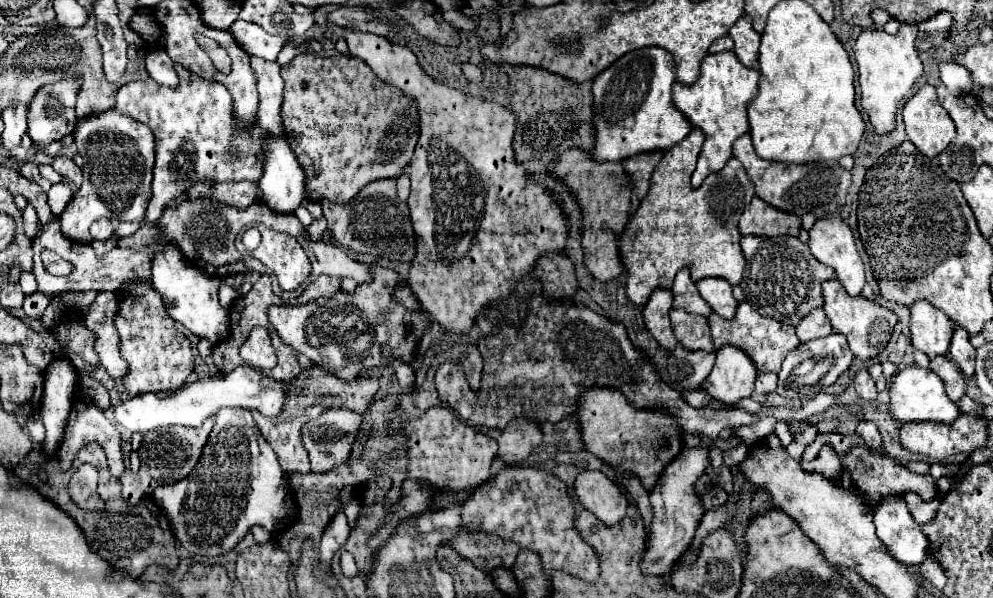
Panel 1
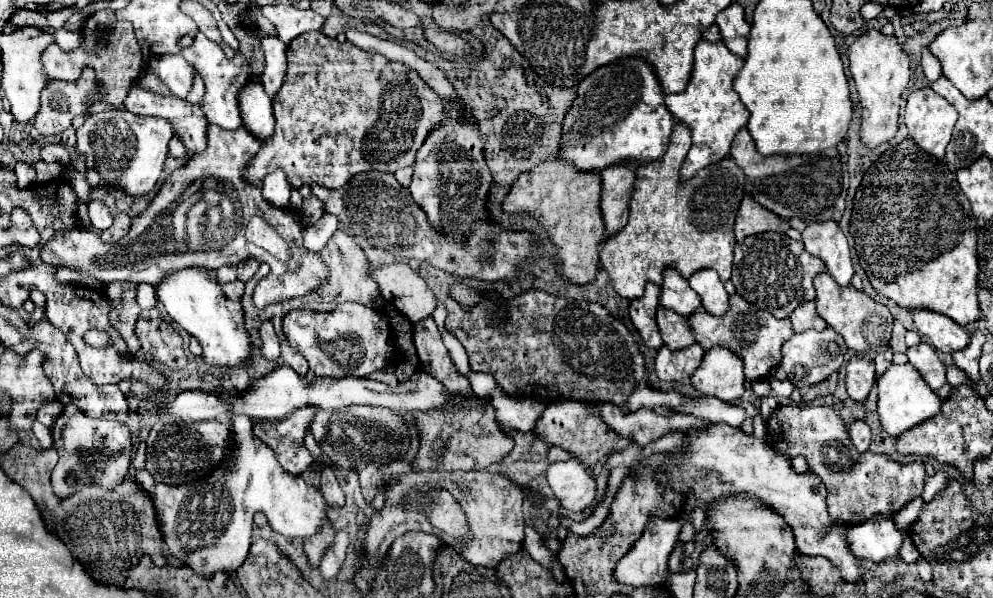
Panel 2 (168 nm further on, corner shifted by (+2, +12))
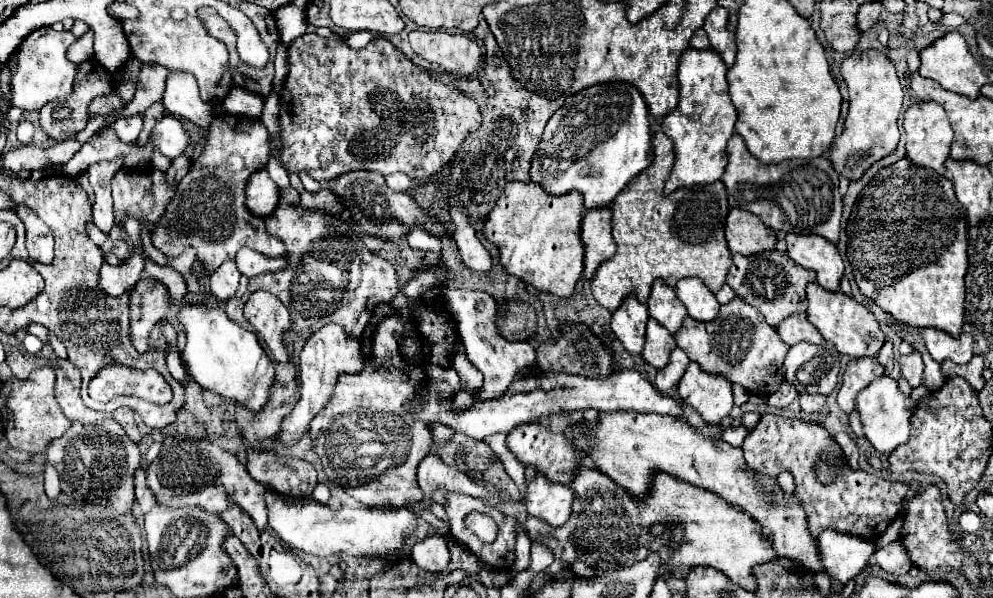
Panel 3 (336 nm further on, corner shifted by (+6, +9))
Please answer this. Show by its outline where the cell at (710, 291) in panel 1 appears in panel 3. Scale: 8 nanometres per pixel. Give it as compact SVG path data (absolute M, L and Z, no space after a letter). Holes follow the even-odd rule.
M681 279L677 285L677 297L683 301L683 305L689 311L689 317L697 321L713 321L719 315L719 301L715 299L715 293L701 283L701 279Z

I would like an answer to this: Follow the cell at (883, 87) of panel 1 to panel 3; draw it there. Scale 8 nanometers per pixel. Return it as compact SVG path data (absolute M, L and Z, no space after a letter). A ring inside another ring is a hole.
M879 49L857 51L843 59L841 77L849 89L849 115L843 123L843 135L831 147L831 161L837 173L855 181L863 171L889 155L899 143L897 119L901 113L903 89L895 73L895 65Z

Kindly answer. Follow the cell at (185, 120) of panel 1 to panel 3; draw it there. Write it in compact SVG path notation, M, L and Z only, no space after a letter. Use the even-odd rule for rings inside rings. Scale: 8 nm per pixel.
M135 113L131 117L117 119L113 123L113 127L115 127L115 131L117 131L117 135L119 135L121 141L131 143L131 141L135 141L139 137L139 133L143 129L143 113Z

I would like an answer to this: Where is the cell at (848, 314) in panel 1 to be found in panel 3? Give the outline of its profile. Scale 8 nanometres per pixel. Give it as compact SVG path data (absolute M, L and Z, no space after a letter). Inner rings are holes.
M809 283L807 301L809 301L809 307L807 307L809 321L819 329L823 339L831 341L837 347L839 353L851 355L853 359L875 357L883 347L885 335L879 327L879 321L867 307L857 303L853 297L841 291L825 291L819 283Z

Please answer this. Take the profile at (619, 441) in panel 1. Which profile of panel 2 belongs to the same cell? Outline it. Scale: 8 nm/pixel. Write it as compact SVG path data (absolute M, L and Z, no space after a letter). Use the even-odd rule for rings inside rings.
M559 400L547 406L547 410L541 414L541 418L535 422L533 432L549 446L559 446L571 456L575 456L583 468L593 470L593 466L607 454L615 454L629 446L631 442L627 438L617 436L613 430L607 428L607 424L601 422L597 410L589 412L591 404L585 402L575 402L575 400Z

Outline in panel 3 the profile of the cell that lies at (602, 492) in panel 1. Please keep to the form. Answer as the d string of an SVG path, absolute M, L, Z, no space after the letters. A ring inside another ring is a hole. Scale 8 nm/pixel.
M537 475L529 483L527 511L535 517L545 519L549 525L563 525L571 515L573 489L563 483L549 483L545 475Z

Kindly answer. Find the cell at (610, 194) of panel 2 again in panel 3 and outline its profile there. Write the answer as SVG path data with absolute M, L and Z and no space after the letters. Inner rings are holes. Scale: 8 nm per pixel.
M609 205L589 209L583 217L581 237L585 243L585 279L591 279L601 261L609 259L617 249L613 239L611 217L613 211Z

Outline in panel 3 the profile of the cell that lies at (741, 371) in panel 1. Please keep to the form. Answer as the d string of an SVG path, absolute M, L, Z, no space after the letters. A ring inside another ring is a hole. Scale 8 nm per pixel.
M697 363L689 365L677 389L683 403L697 409L707 423L721 423L733 407L729 379L723 375L707 375Z

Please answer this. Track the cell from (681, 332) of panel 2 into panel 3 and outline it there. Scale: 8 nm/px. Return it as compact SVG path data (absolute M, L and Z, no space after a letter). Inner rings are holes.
M649 317L647 323L647 341L645 341L645 349L643 349L643 359L647 363L651 363L653 367L661 369L669 363L669 351L673 351L673 347L677 347L675 337L669 335L669 331L665 331L665 327L661 327L661 323L657 323L653 317Z

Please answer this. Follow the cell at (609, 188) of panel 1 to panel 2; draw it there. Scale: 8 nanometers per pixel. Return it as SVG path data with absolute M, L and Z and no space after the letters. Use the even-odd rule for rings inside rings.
M549 160L523 172L503 200L503 210L509 214L529 214L549 232L549 240L559 248L561 274L567 282L589 284L599 270L599 244L603 242L603 218L599 210L601 198L600 172L577 172L571 164Z

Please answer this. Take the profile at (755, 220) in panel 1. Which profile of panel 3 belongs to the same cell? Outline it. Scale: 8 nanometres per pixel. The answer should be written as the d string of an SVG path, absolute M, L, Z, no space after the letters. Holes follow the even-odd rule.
M741 209L729 211L725 237L729 249L741 255L753 255L765 249L773 249L777 243L775 231L769 231L769 227L765 227L761 219L757 219L757 215Z

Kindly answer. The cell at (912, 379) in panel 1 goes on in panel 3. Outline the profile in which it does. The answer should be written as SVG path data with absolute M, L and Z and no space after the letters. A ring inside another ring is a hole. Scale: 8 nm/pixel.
M889 375L877 377L869 387L865 387L857 395L857 411L861 413L861 423L865 437L879 453L891 453L895 447L903 445L909 439L911 417L917 403L911 397L905 397L897 385L897 381Z

